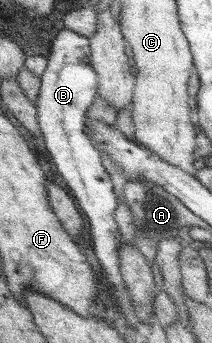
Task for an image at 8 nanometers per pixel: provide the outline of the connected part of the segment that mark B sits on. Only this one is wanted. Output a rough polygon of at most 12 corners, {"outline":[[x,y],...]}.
{"outline":[[89,38],[53,39],[36,97],[57,173],[91,227],[119,313],[137,327],[119,271],[117,199],[87,133],[97,97]]}

